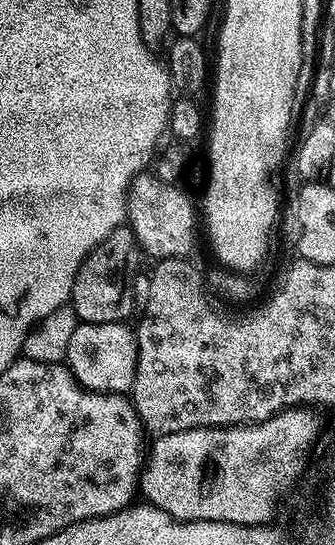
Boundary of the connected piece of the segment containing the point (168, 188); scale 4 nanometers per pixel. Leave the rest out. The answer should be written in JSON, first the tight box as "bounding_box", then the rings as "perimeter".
{"bounding_box":[126,171,197,259],"perimeter":[[[144,171],[139,173],[137,176],[133,178],[131,181],[131,186],[127,189],[127,219],[126,224],[131,228],[133,231],[133,235],[137,239],[137,243],[139,244],[140,250],[144,254],[147,253],[149,256],[151,256],[151,259],[162,259],[165,257],[187,257],[188,254],[190,254],[190,249],[194,247],[195,245],[195,213],[197,217],[197,209],[195,206],[195,209],[193,206],[191,206],[191,201],[189,198],[186,197],[185,194],[182,193],[181,190],[179,190],[180,186],[178,184],[172,183],[170,181],[163,181],[160,179],[160,177],[156,177],[154,172],[151,171]]]}

